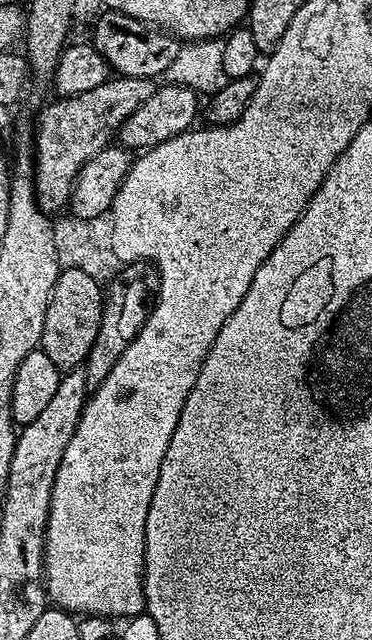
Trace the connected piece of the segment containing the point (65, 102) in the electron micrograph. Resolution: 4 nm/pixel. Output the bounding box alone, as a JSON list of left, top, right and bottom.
[34,76,156,215]

